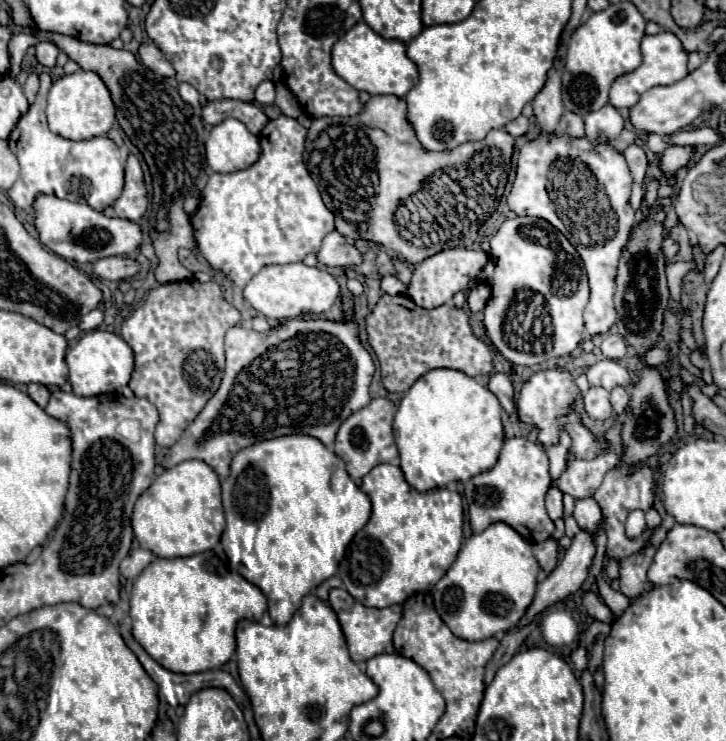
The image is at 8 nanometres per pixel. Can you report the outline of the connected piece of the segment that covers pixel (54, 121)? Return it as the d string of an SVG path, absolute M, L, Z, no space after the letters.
M74 72L58 78L48 92L48 126L54 134L68 140L88 140L94 136L104 136L114 124L114 102L106 84L94 72Z

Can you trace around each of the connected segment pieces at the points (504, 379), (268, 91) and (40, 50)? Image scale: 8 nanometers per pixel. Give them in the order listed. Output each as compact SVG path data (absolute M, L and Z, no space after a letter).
M492 374L490 376L490 382L488 382L488 390L500 400L504 412L510 416L516 412L516 406L514 406L514 388L512 388L512 382L506 374Z
M264 80L258 88L256 88L256 100L260 104L272 104L274 102L274 84L270 80Z
M38 42L36 44L36 60L42 64L42 66L56 66L56 58L60 54L60 48L52 42Z

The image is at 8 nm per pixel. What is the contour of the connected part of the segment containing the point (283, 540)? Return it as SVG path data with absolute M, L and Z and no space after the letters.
M288 434L262 440L242 448L232 458L230 474L222 482L226 528L220 542L230 568L240 572L266 594L268 612L274 624L286 624L300 608L302 598L338 570L346 546L370 518L370 498L344 470L344 462L320 440L308 434Z

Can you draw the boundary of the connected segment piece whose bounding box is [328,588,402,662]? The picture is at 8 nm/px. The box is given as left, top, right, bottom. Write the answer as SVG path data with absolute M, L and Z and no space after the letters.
M332 588L328 602L340 620L340 626L342 626L342 632L346 636L348 650L350 650L350 656L354 662L366 662L372 656L378 656L384 652L394 652L392 632L394 632L394 628L402 616L402 606L396 604L396 606L382 608L382 610L368 608L368 606L360 604L358 600L354 600L344 588Z

